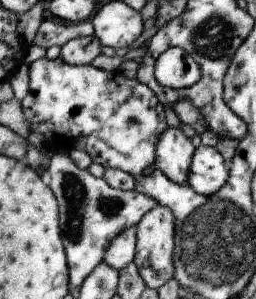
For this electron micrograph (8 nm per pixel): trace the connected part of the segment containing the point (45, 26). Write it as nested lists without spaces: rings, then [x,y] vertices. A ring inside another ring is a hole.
[[[43,18],[36,33],[34,43],[48,49],[51,45],[62,47],[67,41],[75,37],[89,36],[94,33],[92,22],[83,21],[78,23],[60,22],[60,20],[48,20]]]

